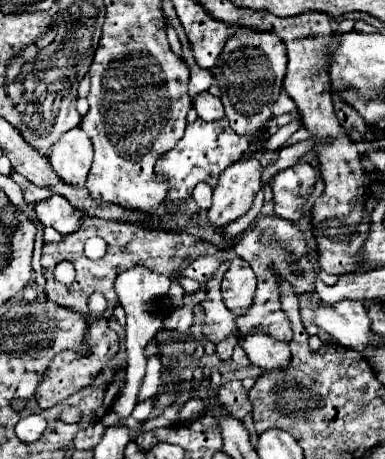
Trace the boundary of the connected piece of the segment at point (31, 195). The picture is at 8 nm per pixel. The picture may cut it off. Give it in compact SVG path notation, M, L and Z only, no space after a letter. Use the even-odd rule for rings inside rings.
M30 185L28 189L24 189L24 199L30 207L34 207L36 201L40 199L48 199L52 193L48 191L48 187L36 187L36 185Z

